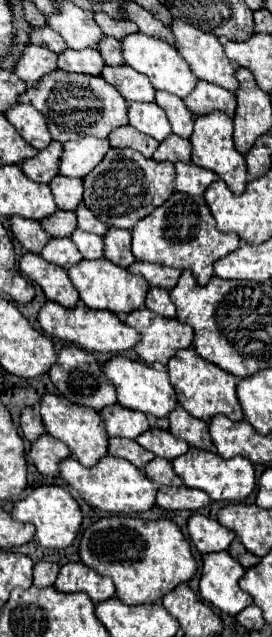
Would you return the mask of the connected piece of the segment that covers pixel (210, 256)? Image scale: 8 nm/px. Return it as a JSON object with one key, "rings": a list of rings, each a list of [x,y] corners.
{"rings":[[[173,192],[173,196],[165,200],[161,208],[155,208],[149,216],[139,220],[133,226],[131,234],[131,252],[137,260],[165,264],[179,270],[189,268],[197,284],[203,286],[213,276],[213,262],[227,256],[241,244],[241,240],[235,234],[219,232],[215,228],[215,220],[203,196],[185,196],[183,192]]]}

